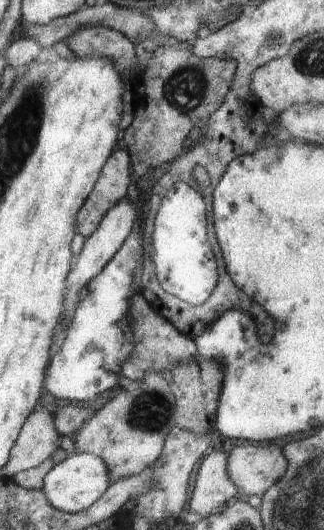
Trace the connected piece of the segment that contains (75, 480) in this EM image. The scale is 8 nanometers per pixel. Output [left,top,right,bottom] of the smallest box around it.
[42,451,110,513]

